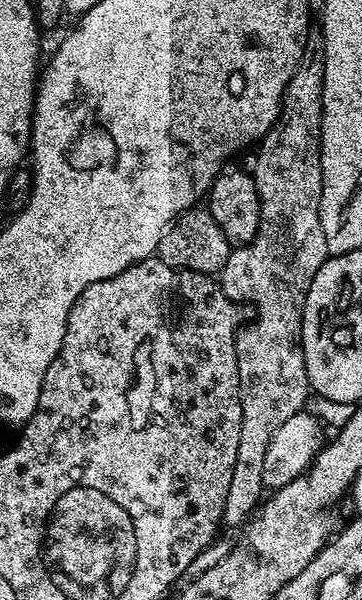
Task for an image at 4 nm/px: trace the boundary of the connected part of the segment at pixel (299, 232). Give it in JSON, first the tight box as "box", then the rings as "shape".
{"box":[218,33,329,528],"shape":[[[312,33],[307,36],[304,52],[300,58],[300,63],[294,69],[294,73],[290,77],[290,81],[286,85],[284,90],[284,97],[280,101],[280,116],[276,119],[276,124],[268,130],[267,135],[264,136],[262,142],[259,144],[258,150],[260,152],[256,155],[256,164],[250,167],[250,174],[252,180],[256,182],[256,188],[258,189],[258,197],[260,198],[260,224],[258,225],[258,233],[252,238],[250,243],[246,243],[237,246],[235,249],[229,250],[228,260],[226,265],[218,273],[218,282],[221,289],[226,293],[226,297],[230,297],[233,303],[237,305],[245,305],[244,303],[249,303],[250,306],[256,310],[256,316],[253,317],[252,323],[245,322],[243,326],[239,328],[236,332],[236,356],[238,357],[238,377],[240,378],[240,404],[242,405],[242,433],[240,434],[240,440],[238,441],[238,457],[234,461],[234,473],[230,477],[230,493],[226,493],[226,505],[224,506],[224,518],[222,520],[223,526],[236,527],[239,528],[241,524],[247,522],[249,517],[257,510],[258,504],[261,502],[262,496],[265,494],[266,488],[264,482],[262,481],[262,464],[266,462],[266,449],[270,449],[270,441],[274,437],[274,433],[278,433],[278,425],[282,425],[282,421],[288,420],[290,417],[294,417],[302,408],[305,406],[304,402],[307,401],[308,395],[310,396],[310,388],[308,386],[308,378],[306,377],[306,361],[302,357],[302,349],[300,348],[300,326],[302,325],[302,313],[304,312],[304,306],[306,305],[306,293],[310,289],[310,281],[314,277],[314,273],[318,273],[318,269],[322,269],[322,265],[326,260],[329,259],[328,246],[326,245],[326,237],[322,233],[322,225],[320,224],[320,198],[322,197],[322,169],[320,168],[320,122],[322,121],[322,92],[324,90],[324,41],[319,34]]]}

